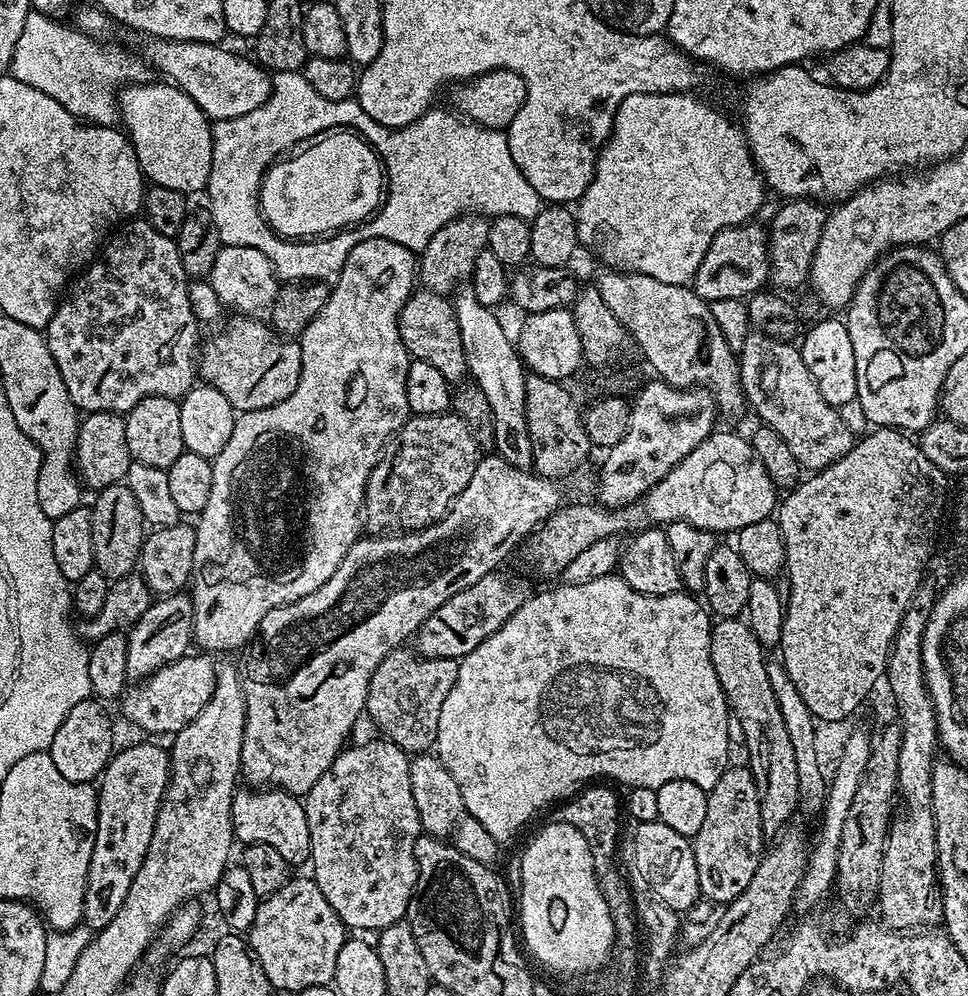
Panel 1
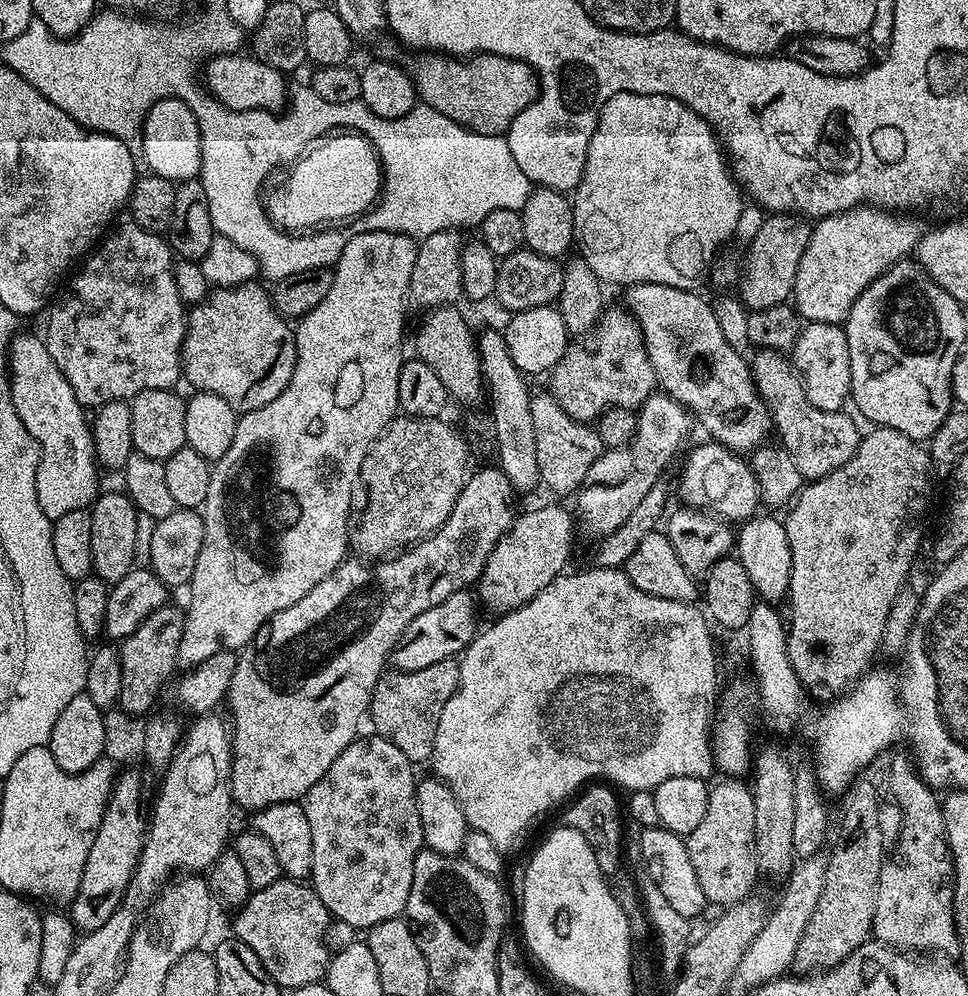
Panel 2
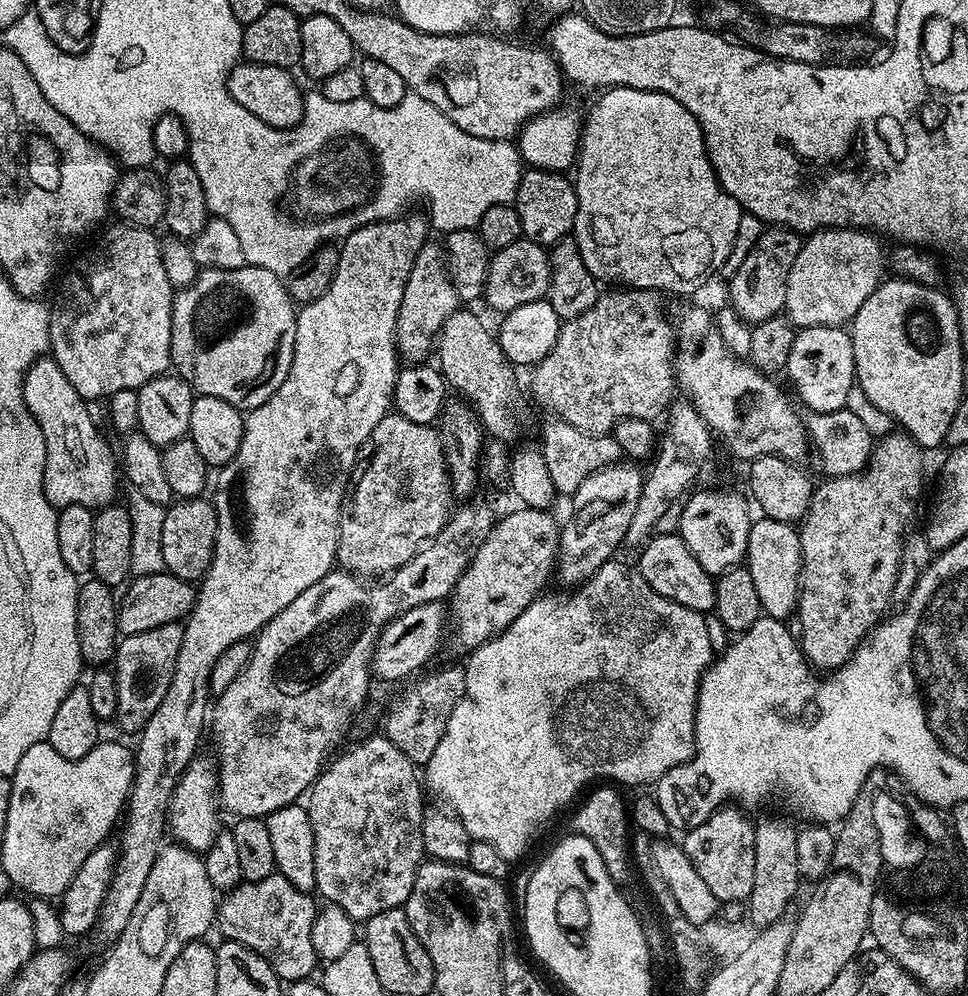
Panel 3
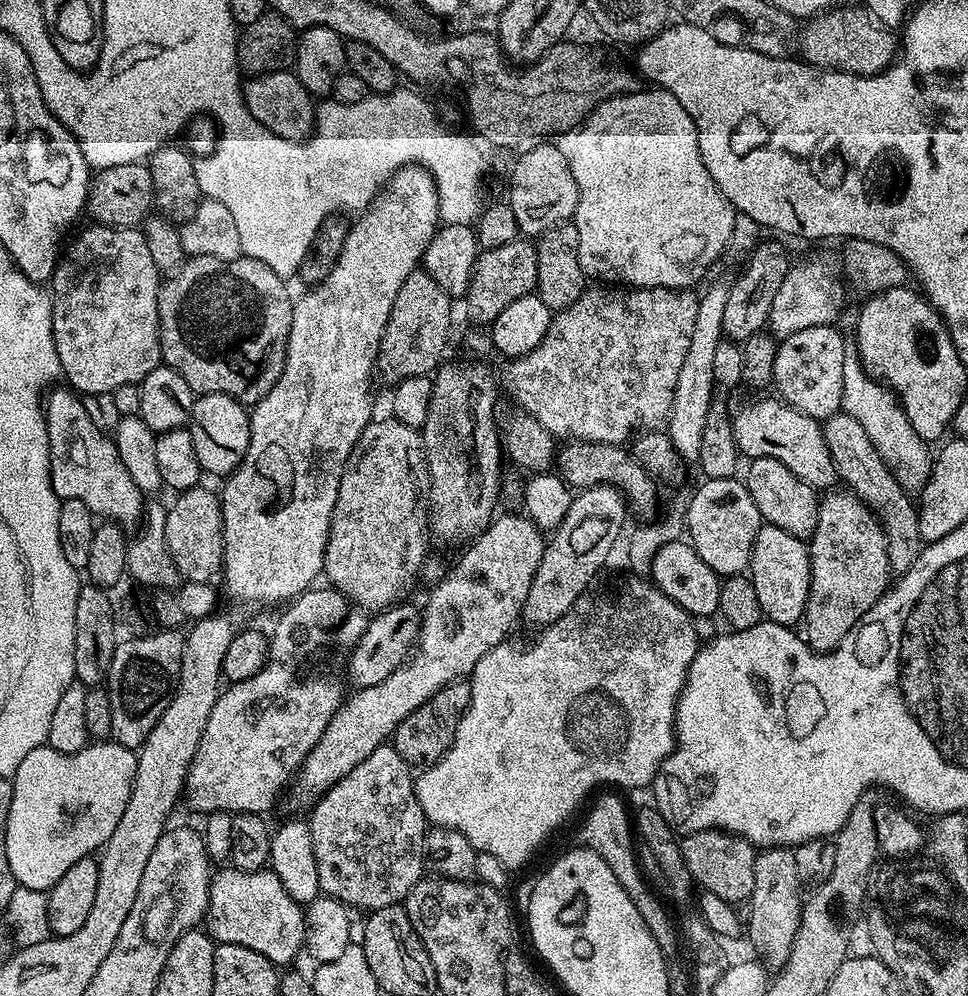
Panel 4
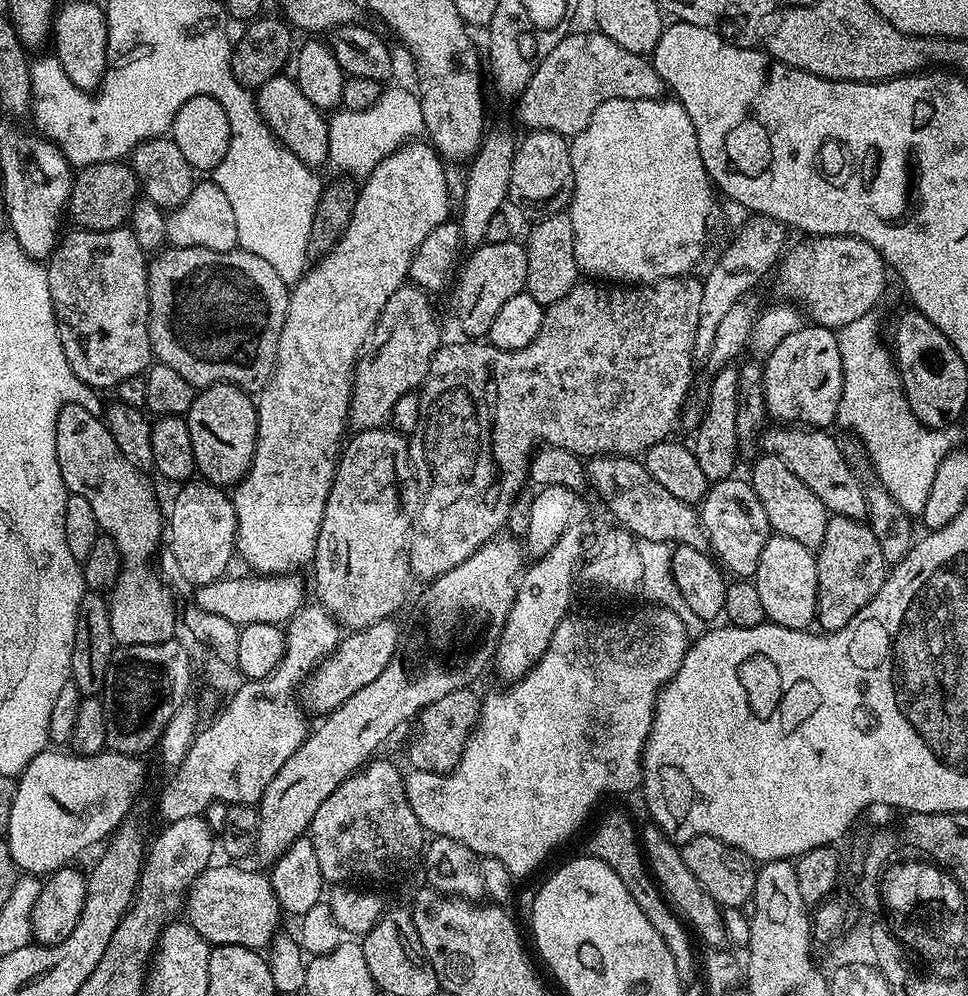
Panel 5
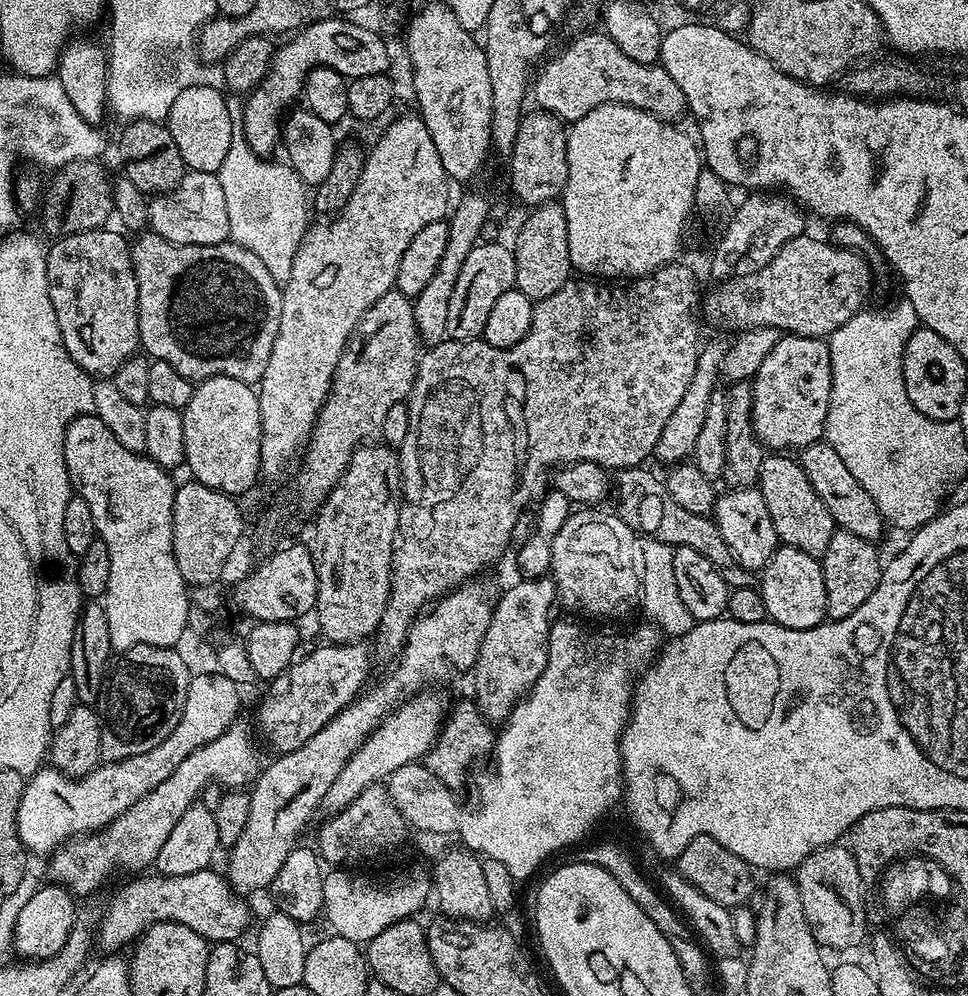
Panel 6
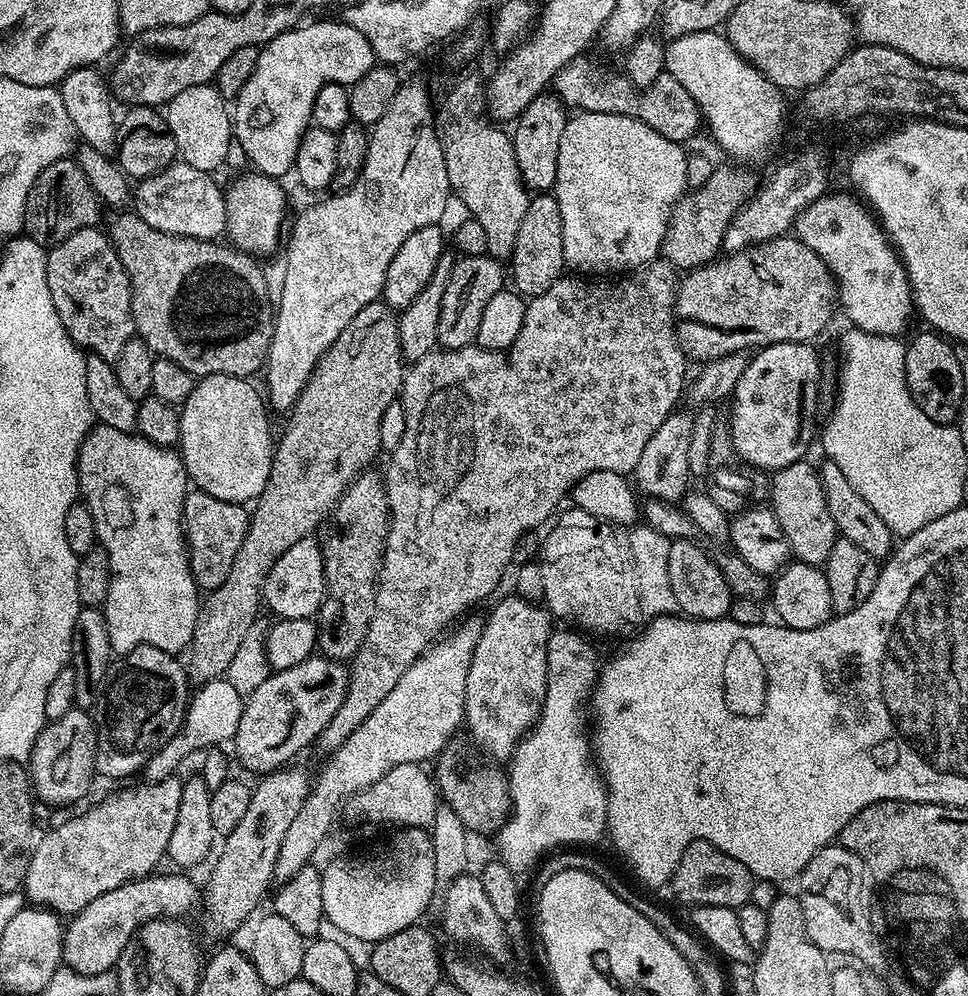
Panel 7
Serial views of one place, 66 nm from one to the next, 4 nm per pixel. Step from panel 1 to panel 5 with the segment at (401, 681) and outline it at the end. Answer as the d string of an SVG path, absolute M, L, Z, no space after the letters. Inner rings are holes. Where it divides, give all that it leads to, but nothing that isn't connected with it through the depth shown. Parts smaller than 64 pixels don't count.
M471 687L450 690L450 694L438 698L438 702L426 706L415 717L416 733L408 744L408 760L415 771L453 772L460 765L462 750L480 720L481 697L472 691Z

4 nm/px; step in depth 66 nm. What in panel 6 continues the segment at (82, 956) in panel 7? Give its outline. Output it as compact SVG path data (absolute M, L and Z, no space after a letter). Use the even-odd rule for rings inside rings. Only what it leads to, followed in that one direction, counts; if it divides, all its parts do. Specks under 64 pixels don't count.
M203 868L181 876L140 874L129 884L124 884L112 896L104 908L100 929L94 932L94 940L101 953L116 954L127 949L143 932L163 920L190 926L202 939L209 942L236 942L248 928L248 904L241 893L232 889L223 875Z

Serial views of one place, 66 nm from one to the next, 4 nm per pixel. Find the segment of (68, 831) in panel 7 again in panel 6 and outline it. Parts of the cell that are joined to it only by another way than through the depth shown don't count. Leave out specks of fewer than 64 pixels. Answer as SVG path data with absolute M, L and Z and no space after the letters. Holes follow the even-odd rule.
M243 722L230 725L222 735L214 738L214 742L194 750L194 754L190 754L190 758L185 758L182 766L178 766L178 770L174 770L174 774L170 774L170 778L166 778L166 782L154 786L154 790L150 790L150 794L146 794L146 798L138 798L138 802L134 802L134 806L130 806L130 810L118 814L99 832L90 832L87 836L73 836L71 840L67 840L66 843L56 848L46 860L48 863L47 879L53 884L67 888L73 897L81 898L80 896L88 896L91 892L98 891L107 882L108 875L115 868L125 868L126 871L132 872L128 874L140 874L151 869L158 858L158 850L162 850L162 845L166 843L166 838L174 829L174 824L178 822L182 814L185 814L188 807L199 801L200 793L208 783L216 781L228 790L244 790L255 781L261 771L260 752L256 749L256 744L252 741L247 726Z

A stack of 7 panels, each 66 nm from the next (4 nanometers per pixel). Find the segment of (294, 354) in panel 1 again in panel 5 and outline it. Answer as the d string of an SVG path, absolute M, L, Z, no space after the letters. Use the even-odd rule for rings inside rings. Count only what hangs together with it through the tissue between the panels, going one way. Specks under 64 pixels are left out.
M239 246L231 248L229 252L219 252L209 248L165 247L156 252L148 262L148 329L150 330L152 355L159 363L170 366L170 370L182 374L182 378L186 378L186 382L190 382L193 389L209 388L211 384L234 384L249 394L259 393L272 377L273 370L276 369L278 342L286 322L289 291L289 285L285 284L282 278L278 278L277 272L274 271L274 266L270 266L270 262L258 258L258 254L245 252Z

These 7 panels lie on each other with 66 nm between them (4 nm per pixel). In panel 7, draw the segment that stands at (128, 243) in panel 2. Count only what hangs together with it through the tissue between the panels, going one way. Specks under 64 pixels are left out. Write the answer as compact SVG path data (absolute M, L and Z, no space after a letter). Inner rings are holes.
M99 227L83 228L70 234L70 238L47 249L46 281L49 282L54 310L68 337L85 353L115 362L118 354L122 354L122 346L126 346L126 342L133 340L136 330L132 317L132 287L130 278L112 246L109 233L100 231Z

